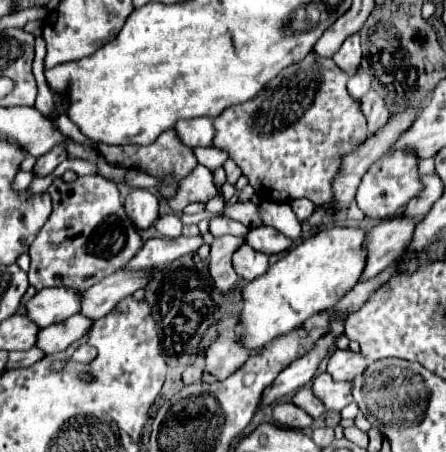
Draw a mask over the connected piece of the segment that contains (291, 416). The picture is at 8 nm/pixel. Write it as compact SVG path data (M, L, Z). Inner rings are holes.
M279 401L273 405L273 421L285 427L293 427L293 429L307 429L313 423L311 415L295 407L295 403L291 401Z

